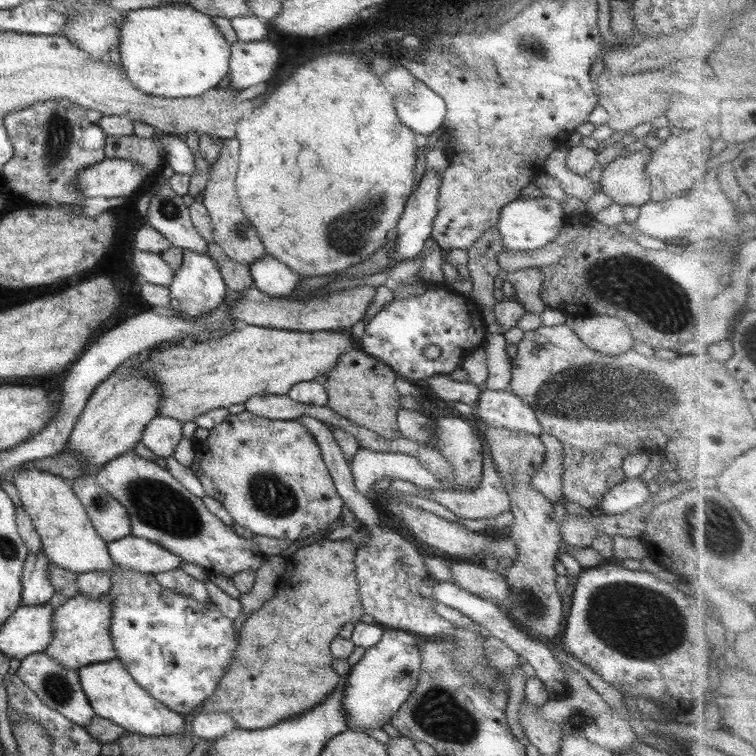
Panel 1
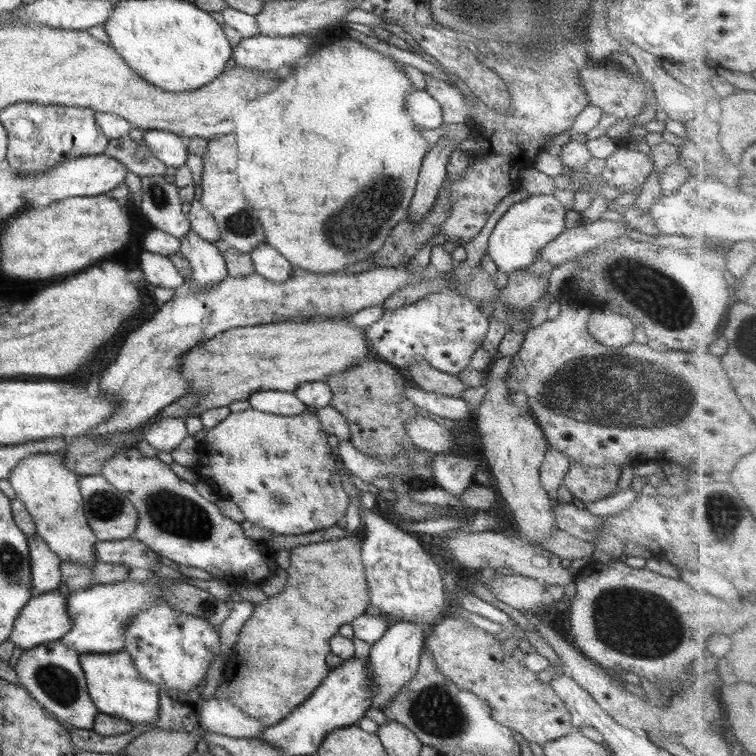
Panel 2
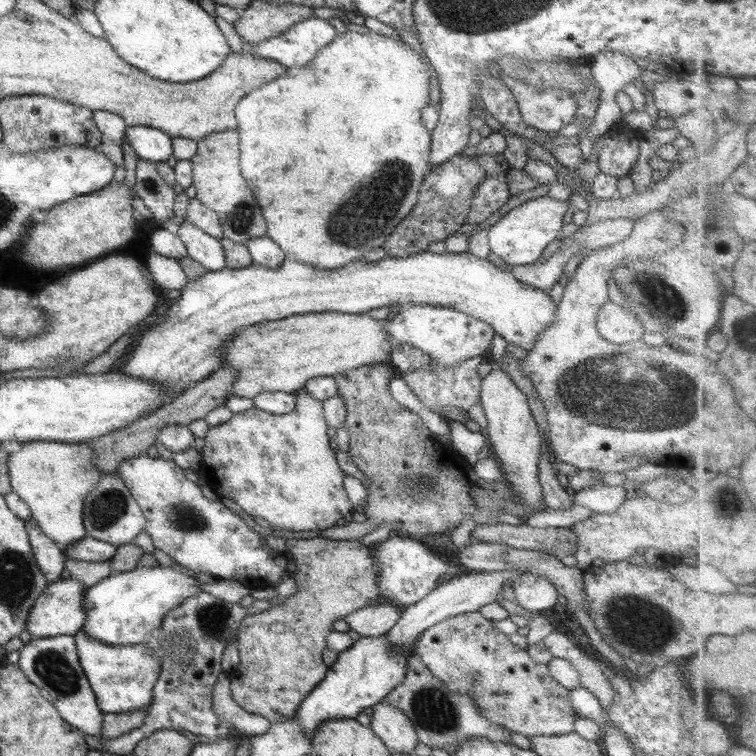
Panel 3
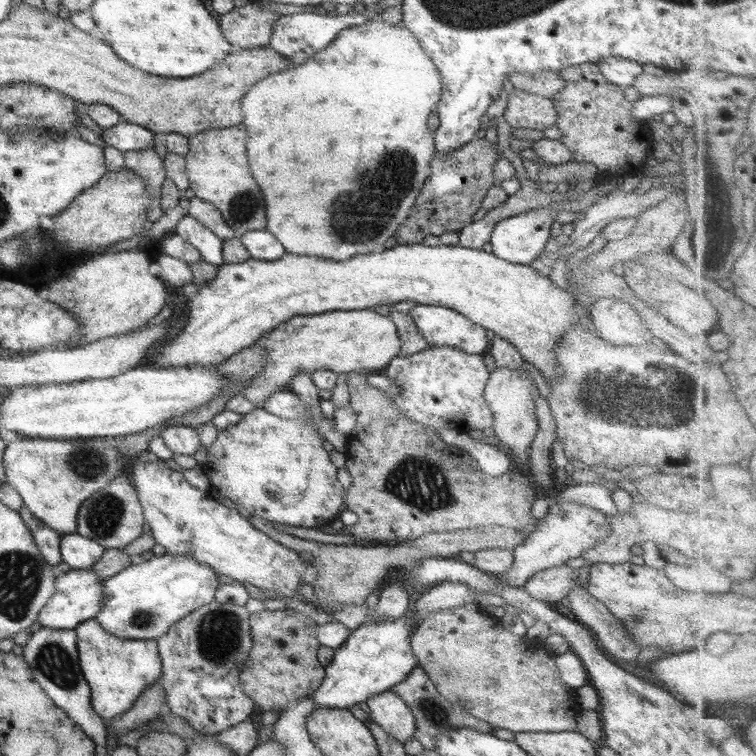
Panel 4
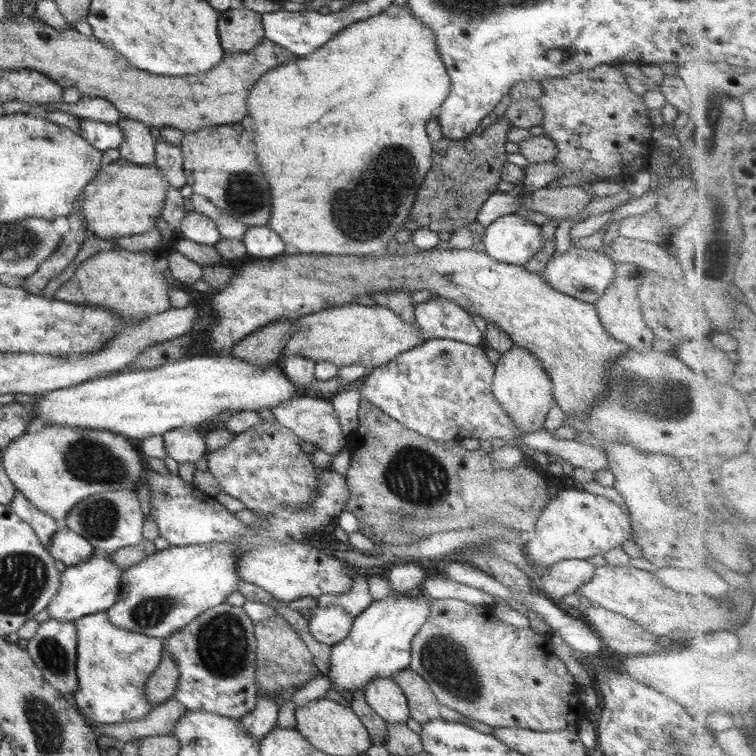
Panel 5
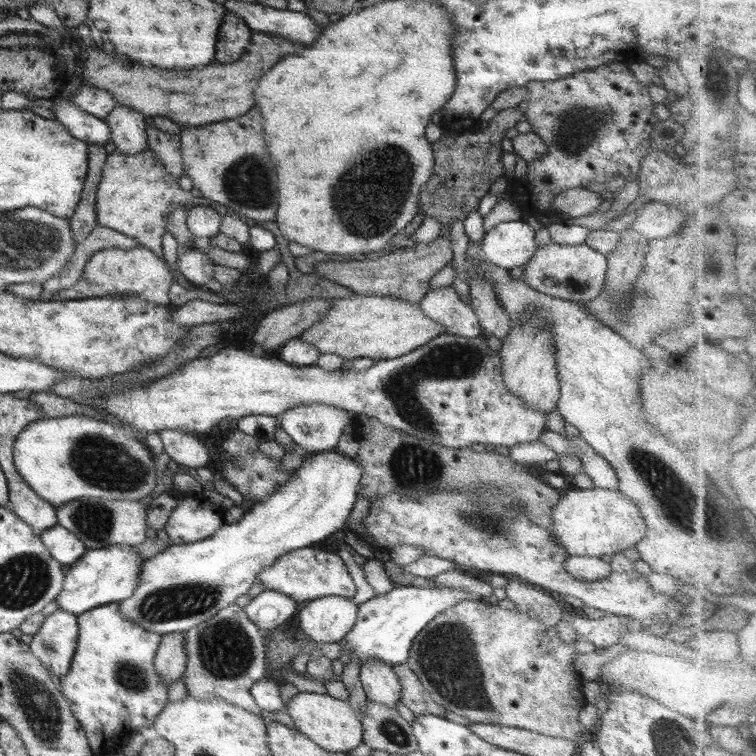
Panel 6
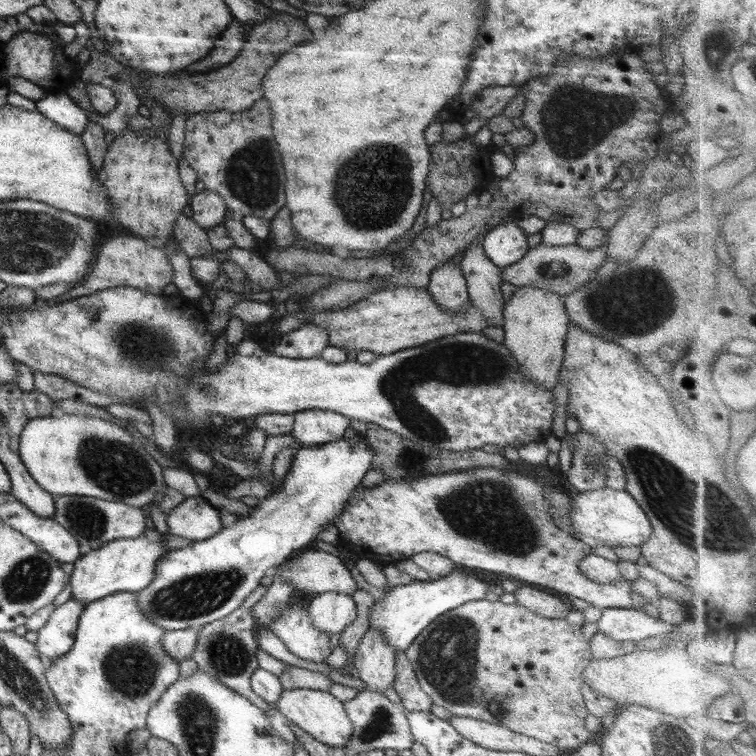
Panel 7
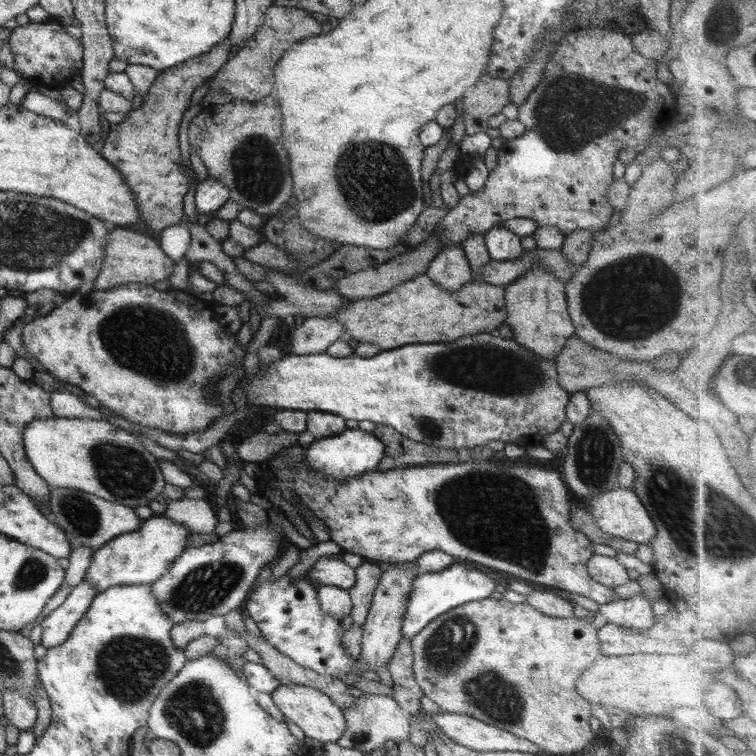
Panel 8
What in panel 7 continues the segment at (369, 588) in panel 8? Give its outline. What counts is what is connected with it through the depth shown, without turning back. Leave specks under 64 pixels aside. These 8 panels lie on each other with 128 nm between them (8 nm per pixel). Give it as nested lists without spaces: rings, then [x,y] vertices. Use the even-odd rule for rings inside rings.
[[[356,590],[356,592],[352,594],[352,599],[354,599],[354,603],[356,603],[357,606],[357,615],[356,618],[342,630],[339,642],[351,656],[351,660],[346,664],[346,666],[352,668],[350,669],[349,675],[356,677],[357,670],[353,667],[353,654],[356,652],[364,634],[366,634],[366,631],[369,629],[369,618],[373,599],[371,595],[364,590]]]

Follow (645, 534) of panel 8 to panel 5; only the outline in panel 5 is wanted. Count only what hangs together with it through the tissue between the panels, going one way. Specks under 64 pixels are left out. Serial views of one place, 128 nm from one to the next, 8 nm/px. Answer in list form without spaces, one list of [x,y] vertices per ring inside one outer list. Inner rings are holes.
[[[580,488],[562,490],[542,509],[534,531],[524,534],[527,541],[523,553],[537,568],[551,567],[565,560],[584,560],[624,544],[631,536],[630,527],[628,513],[608,498],[581,491]]]

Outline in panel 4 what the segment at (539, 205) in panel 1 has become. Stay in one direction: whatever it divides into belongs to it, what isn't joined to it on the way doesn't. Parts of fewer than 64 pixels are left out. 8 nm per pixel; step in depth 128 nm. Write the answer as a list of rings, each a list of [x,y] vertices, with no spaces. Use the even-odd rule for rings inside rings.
[[[598,186],[591,188],[588,192],[580,193],[578,197],[560,200],[557,204],[549,206],[549,208],[541,208],[540,210],[530,210],[524,214],[512,215],[505,218],[494,226],[490,244],[492,244],[492,253],[501,260],[515,263],[518,265],[532,265],[541,253],[550,248],[550,226],[554,223],[554,216],[560,214],[561,210],[584,211],[597,201],[597,198],[604,196],[605,192]]]

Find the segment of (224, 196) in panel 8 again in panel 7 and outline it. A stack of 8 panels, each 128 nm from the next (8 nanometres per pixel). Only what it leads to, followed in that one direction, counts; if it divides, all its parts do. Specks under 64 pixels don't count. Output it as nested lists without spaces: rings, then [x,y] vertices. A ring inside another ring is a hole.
[[[206,188],[194,195],[188,206],[190,218],[204,230],[222,223],[228,209],[227,204],[218,193]]]

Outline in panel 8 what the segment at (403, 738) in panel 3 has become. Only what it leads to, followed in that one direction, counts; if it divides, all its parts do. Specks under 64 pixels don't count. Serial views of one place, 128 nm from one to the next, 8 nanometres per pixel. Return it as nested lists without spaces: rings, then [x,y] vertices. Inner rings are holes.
[[[399,565],[385,570],[381,574],[378,587],[373,593],[371,608],[363,624],[361,656],[358,659],[368,664],[366,670],[377,672],[381,666],[388,664],[398,643],[403,639],[402,621],[406,610],[406,601],[408,601],[408,595],[412,591],[412,583],[416,577],[417,574]]]

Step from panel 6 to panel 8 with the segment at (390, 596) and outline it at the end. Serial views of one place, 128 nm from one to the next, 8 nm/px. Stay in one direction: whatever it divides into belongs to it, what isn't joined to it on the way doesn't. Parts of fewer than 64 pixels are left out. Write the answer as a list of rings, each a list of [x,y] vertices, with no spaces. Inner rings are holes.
[[[456,560],[446,570],[440,572],[420,572],[412,583],[412,591],[406,601],[406,610],[402,621],[403,638],[411,639],[434,618],[467,602],[485,600],[495,591],[496,582],[486,572],[474,565]]]

